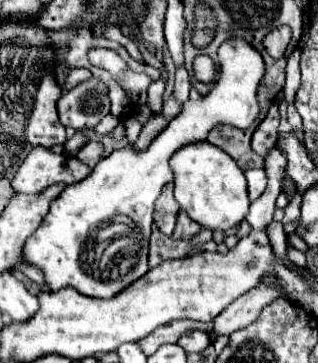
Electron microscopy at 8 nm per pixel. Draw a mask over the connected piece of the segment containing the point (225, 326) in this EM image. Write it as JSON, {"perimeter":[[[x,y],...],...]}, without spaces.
{"perimeter":[[[258,286],[258,290],[250,290],[248,294],[244,294],[242,298],[234,300],[216,320],[214,320],[214,328],[208,332],[210,342],[214,342],[218,336],[226,334],[230,336],[236,330],[246,328],[248,324],[254,322],[254,318],[258,318],[262,306],[268,306],[270,302],[274,302],[274,290],[266,290],[266,286]]]}

